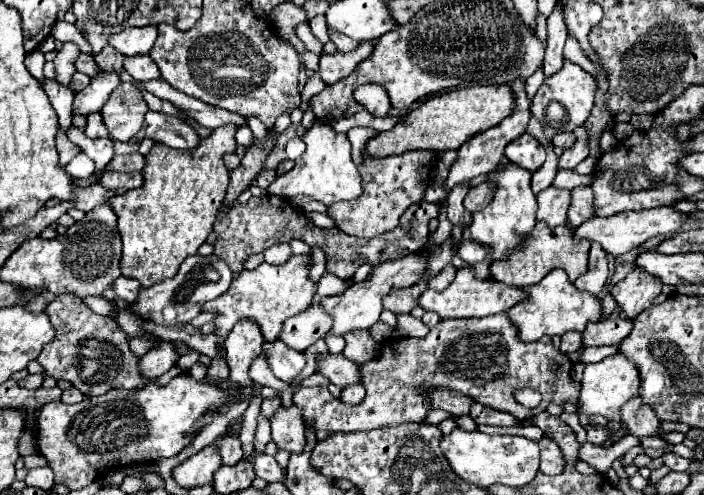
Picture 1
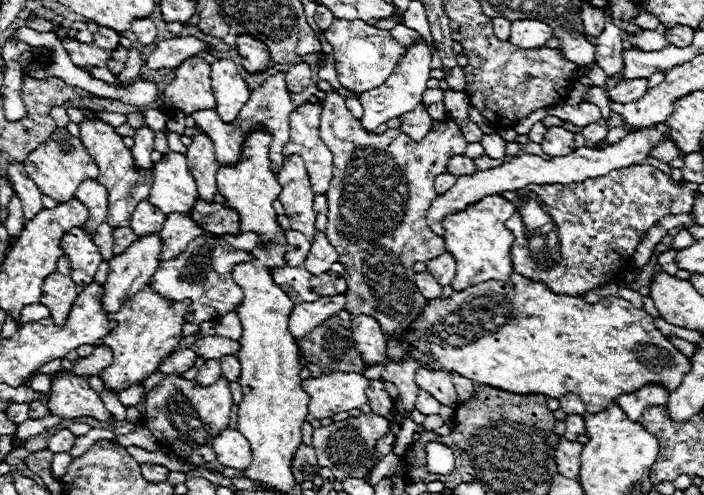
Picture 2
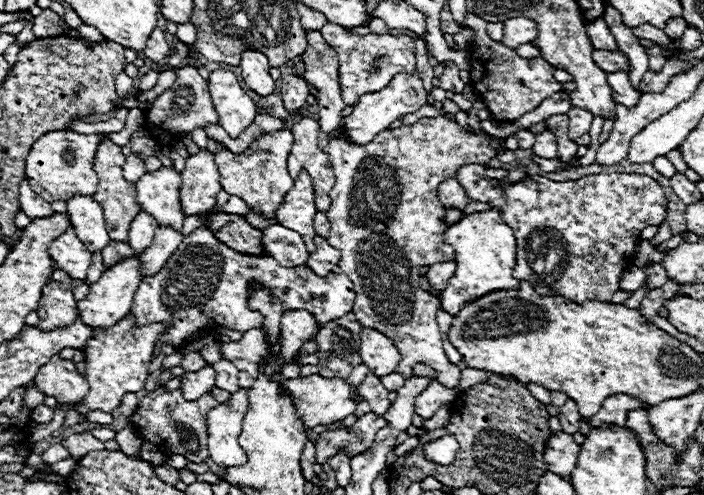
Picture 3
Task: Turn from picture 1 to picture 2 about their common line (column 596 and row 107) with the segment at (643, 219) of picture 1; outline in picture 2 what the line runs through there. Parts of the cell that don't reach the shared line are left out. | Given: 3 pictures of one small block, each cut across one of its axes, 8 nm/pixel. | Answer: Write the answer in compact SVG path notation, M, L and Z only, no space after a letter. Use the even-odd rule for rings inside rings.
M216 60L212 64L210 78L218 102L216 112L226 124L232 124L238 118L242 106L248 102L250 90L232 60Z

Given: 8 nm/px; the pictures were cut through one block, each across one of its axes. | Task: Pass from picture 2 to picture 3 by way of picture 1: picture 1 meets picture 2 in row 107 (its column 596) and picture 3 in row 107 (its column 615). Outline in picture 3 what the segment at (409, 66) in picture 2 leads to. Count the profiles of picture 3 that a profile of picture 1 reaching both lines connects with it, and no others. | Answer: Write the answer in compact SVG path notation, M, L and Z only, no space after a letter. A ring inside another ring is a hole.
M414 70L412 74L396 74L392 78L392 82L386 88L382 88L380 92L360 96L358 104L354 106L354 112L344 118L344 126L346 126L350 140L354 140L356 144L366 144L378 132L386 130L394 120L402 118L404 114L416 112L424 104L426 104L426 90L424 90L424 84L420 80L420 72Z

